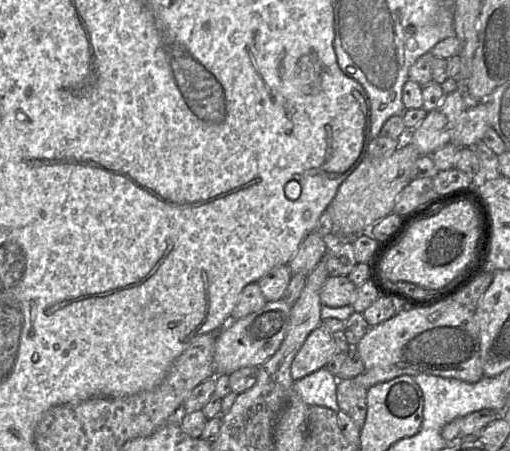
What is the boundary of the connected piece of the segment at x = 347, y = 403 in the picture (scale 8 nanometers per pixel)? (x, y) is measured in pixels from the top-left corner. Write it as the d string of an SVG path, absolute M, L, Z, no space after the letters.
M353 378L338 380L336 390L338 406L361 429L367 416L367 391L368 389L358 385Z

